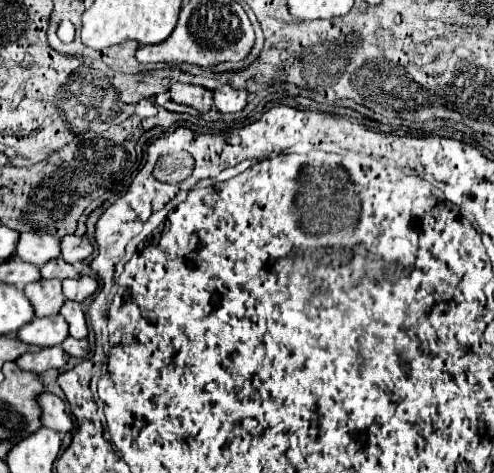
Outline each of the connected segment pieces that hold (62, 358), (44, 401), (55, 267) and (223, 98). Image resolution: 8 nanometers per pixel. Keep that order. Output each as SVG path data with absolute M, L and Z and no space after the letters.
M54 345L54 347L44 347L36 353L20 355L20 359L16 359L16 365L20 369L26 369L26 371L32 371L32 373L40 375L48 369L64 367L66 361L68 361L68 353L64 353L60 345Z
M44 391L44 393L38 395L36 401L38 401L40 409L42 409L40 421L42 421L44 427L50 427L50 429L54 429L58 433L66 433L66 431L74 429L70 413L66 409L66 403L60 397Z
M60 257L48 261L46 265L42 265L40 273L42 273L44 279L60 279L60 281L62 279L78 279L80 277L80 271L74 265L70 265L64 259L60 259Z
M222 85L214 91L214 105L222 113L236 113L246 107L248 89L236 89L230 85Z

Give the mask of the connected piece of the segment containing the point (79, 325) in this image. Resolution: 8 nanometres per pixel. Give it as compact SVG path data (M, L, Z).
M64 301L60 315L66 319L66 323L70 325L70 335L76 339L84 339L88 335L88 327L86 327L86 317L84 311L80 307L80 303L76 301Z

